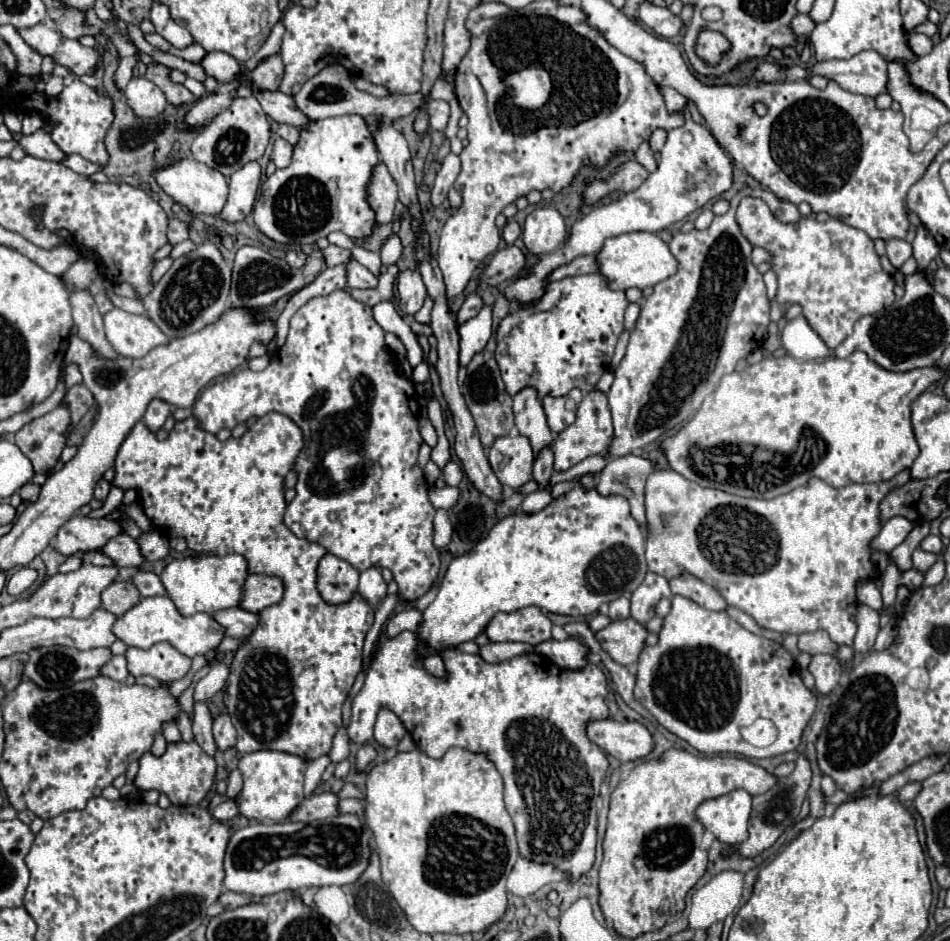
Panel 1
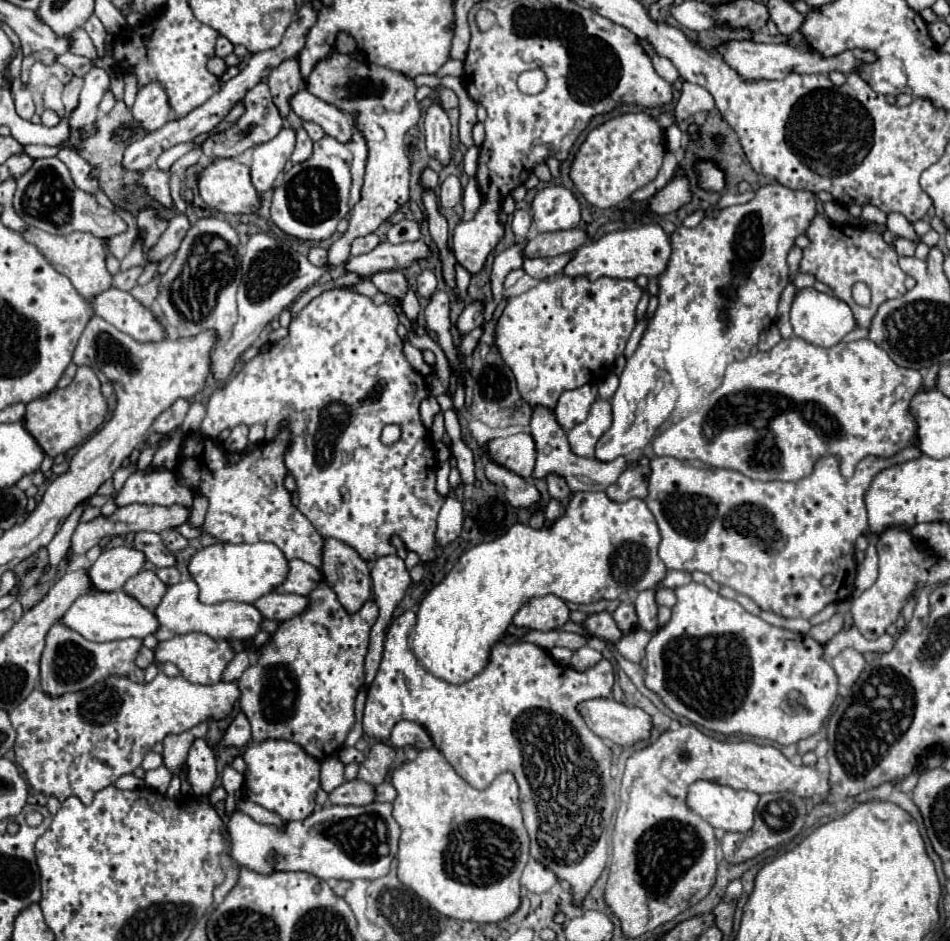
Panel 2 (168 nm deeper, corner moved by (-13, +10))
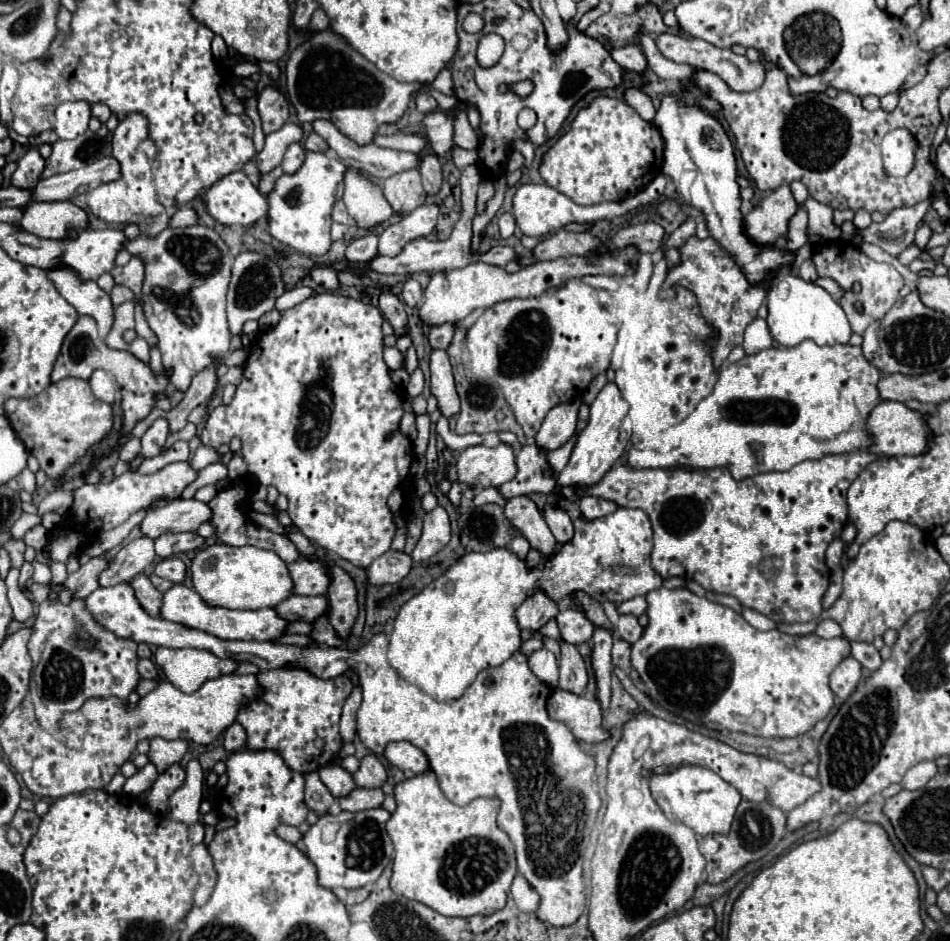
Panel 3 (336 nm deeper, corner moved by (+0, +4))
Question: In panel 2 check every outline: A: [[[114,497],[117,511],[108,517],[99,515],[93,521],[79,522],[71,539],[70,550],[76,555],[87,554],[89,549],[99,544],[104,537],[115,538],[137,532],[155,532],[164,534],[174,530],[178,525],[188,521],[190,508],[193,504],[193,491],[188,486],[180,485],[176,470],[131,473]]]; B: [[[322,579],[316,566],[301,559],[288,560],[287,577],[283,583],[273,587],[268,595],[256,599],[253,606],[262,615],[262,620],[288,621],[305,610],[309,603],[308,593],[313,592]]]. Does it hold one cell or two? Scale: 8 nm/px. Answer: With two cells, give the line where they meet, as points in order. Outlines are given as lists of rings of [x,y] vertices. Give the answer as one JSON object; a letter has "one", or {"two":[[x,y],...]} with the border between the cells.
{"A":{"two":[[117,507],[133,503],[159,504],[167,507],[173,504],[180,504],[188,507]]},"B":{"two":[[272,592],[290,593],[307,596]]}}

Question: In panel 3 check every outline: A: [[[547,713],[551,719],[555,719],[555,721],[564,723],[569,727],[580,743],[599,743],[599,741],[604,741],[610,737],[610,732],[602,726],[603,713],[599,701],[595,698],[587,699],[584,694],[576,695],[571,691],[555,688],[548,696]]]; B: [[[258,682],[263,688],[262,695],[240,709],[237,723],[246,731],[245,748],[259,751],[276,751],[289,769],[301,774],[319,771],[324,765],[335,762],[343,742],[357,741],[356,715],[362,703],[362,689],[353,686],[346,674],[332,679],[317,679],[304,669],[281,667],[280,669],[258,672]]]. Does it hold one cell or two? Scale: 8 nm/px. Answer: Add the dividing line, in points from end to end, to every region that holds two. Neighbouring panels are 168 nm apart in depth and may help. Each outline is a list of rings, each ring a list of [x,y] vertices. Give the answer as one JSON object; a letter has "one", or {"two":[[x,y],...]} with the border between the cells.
{"A":"one","B":{"two":[[353,686],[343,702],[338,723],[338,732],[343,741]]}}

